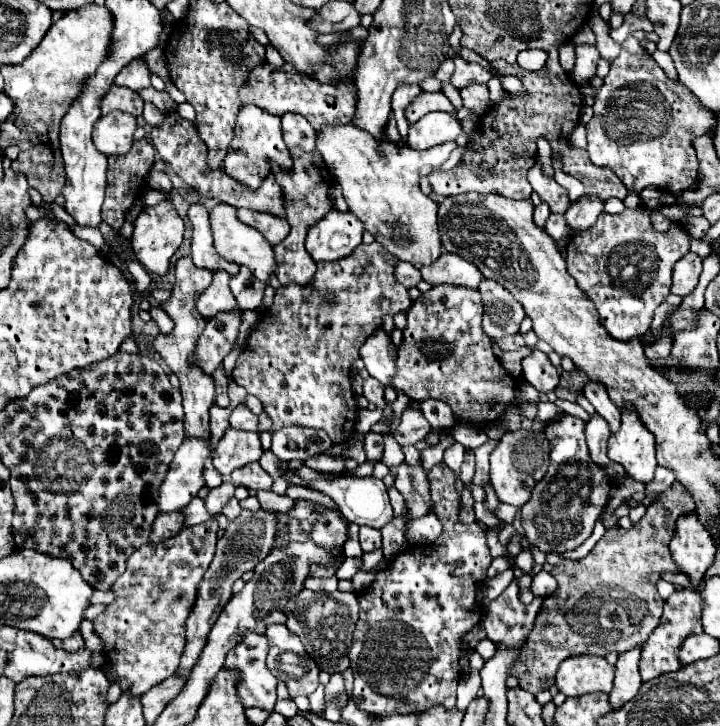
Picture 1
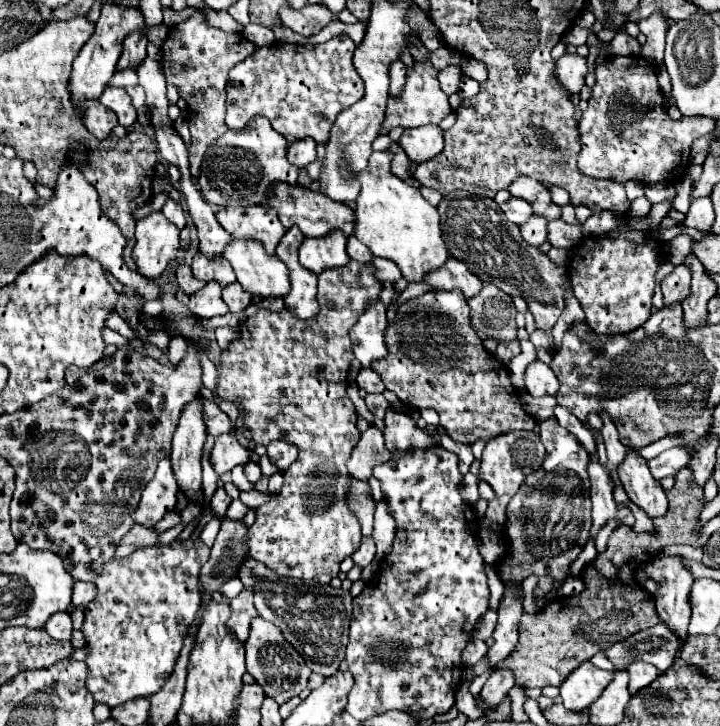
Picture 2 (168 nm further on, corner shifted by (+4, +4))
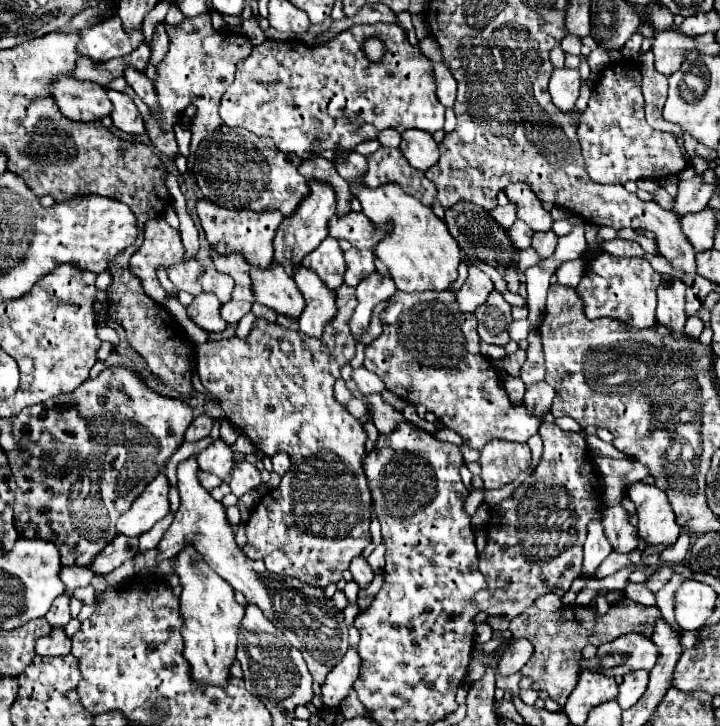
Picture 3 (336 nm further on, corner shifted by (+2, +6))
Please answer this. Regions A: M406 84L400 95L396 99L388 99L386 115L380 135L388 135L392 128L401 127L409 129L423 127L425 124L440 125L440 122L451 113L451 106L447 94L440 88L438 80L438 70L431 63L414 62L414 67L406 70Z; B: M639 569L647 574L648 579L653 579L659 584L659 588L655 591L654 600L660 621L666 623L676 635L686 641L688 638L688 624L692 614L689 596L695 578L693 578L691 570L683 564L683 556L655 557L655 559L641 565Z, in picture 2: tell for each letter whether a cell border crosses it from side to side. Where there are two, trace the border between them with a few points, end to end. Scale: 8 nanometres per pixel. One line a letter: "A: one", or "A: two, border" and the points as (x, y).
A: one
B: one

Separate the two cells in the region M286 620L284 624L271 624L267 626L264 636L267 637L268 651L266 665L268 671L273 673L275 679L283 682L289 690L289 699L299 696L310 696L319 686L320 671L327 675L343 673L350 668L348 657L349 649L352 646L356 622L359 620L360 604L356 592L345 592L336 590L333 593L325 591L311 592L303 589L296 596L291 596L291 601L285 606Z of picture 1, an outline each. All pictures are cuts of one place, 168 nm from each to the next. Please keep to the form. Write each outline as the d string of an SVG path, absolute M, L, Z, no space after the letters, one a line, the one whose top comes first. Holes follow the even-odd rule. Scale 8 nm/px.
M303 589L285 606L286 620L284 625L299 636L308 656L315 660L315 665L327 675L343 673L350 668L348 657L352 646L356 622L359 620L360 604L356 592L336 590L333 593L325 591L311 592Z
M271 624L267 626L264 636L267 637L268 651L266 665L268 671L273 673L275 679L283 682L289 690L289 699L299 696L310 696L319 686L320 668L315 665L315 660L308 656L299 636L291 632L284 624Z

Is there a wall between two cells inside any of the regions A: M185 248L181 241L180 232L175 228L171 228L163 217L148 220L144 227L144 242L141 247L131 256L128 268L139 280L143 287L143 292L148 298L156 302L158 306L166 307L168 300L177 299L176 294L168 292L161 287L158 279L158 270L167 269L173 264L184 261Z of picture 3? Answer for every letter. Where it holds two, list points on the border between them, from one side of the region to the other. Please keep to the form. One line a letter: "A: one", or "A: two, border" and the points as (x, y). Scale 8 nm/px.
A: one

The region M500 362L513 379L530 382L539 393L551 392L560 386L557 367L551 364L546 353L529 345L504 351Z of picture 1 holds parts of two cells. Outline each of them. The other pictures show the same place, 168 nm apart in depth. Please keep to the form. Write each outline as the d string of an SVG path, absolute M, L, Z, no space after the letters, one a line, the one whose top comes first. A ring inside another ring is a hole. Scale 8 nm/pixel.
M529 345L519 347L514 351L504 351L500 356L501 365L505 371L518 381L522 380L522 360L529 357L534 348Z
M538 349L522 360L522 380L530 382L539 393L551 392L560 386L557 367L551 364L546 353Z

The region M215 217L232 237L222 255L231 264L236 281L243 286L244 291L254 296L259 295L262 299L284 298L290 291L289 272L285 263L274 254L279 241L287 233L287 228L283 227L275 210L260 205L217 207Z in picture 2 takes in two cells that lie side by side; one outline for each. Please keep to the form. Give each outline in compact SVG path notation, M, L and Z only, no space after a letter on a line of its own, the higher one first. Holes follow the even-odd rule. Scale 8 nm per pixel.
M260 205L217 207L215 217L231 237L260 240L268 255L275 254L276 246L287 233L275 210Z
M232 237L222 252L223 259L227 260L233 268L236 281L243 286L244 291L262 299L269 297L284 298L290 291L289 272L285 263L275 255L268 255L260 240L236 239Z

